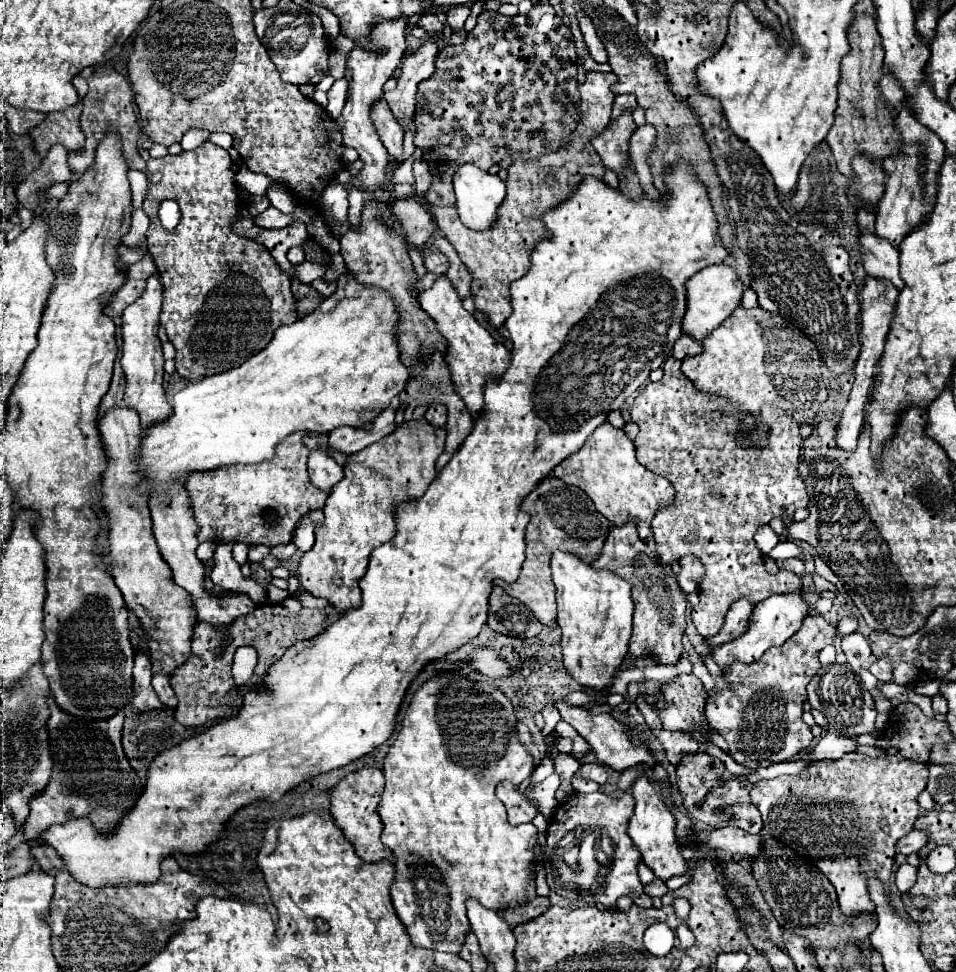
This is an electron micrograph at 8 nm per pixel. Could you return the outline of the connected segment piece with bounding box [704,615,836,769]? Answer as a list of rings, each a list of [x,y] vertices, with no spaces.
[[[806,617],[800,631],[794,633],[794,637],[786,641],[786,645],[780,645],[778,649],[768,649],[766,657],[762,657],[758,665],[734,665],[734,669],[730,669],[730,677],[724,677],[730,683],[730,689],[716,691],[708,697],[704,709],[706,721],[726,739],[726,743],[730,745],[728,753],[736,763],[740,763],[746,769],[768,767],[772,763],[790,761],[796,753],[812,747],[814,737],[810,733],[810,727],[802,721],[802,703],[806,701],[806,685],[820,669],[818,653],[834,641],[834,631],[836,629],[830,623],[826,623],[824,617]]]

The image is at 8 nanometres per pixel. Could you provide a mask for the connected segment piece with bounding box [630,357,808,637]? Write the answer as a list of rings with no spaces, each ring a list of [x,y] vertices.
[[[668,357],[664,361],[664,377],[658,383],[648,383],[634,399],[630,409],[630,419],[640,427],[634,445],[638,461],[666,477],[674,489],[674,501],[656,511],[652,519],[654,543],[658,557],[662,563],[678,563],[684,555],[694,555],[706,569],[706,575],[700,581],[700,603],[692,609],[692,623],[702,637],[716,635],[724,623],[724,617],[736,599],[750,599],[750,603],[758,603],[770,595],[788,595],[788,593],[806,593],[802,579],[788,571],[780,569],[776,575],[764,569],[764,555],[756,547],[754,535],[760,527],[768,525],[774,517],[792,519],[798,507],[808,505],[808,493],[804,489],[802,479],[798,477],[798,455],[802,445],[800,423],[786,415],[776,405],[766,405],[766,425],[768,425],[768,445],[752,447],[738,445],[738,439],[750,435],[754,429],[754,417],[738,411],[726,397],[712,397],[702,393],[682,371],[680,361]]]

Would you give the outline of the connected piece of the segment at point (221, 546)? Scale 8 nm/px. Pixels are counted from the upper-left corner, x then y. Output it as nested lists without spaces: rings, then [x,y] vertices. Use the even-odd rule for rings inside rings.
[[[218,541],[214,549],[214,567],[212,567],[212,581],[228,591],[242,591],[246,593],[254,603],[260,603],[266,599],[264,589],[256,581],[248,581],[240,573],[240,565],[232,559],[232,541]]]

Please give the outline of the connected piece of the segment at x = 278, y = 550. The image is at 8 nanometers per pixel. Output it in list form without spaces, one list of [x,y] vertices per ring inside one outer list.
[[[288,543],[288,545],[276,545],[272,547],[272,557],[278,559],[278,561],[288,561],[296,551],[296,545],[294,543]]]

